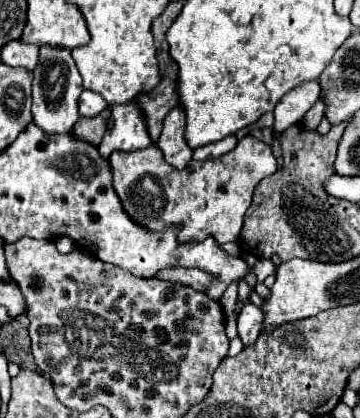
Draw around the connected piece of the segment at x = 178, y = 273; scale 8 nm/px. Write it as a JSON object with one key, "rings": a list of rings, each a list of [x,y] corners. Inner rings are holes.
{"rings":[[[169,267],[169,269],[161,269],[155,277],[157,279],[163,279],[163,281],[173,281],[173,283],[189,285],[195,291],[207,289],[207,281],[211,281],[211,277],[207,277],[207,273],[199,273],[199,269],[189,269],[189,267]]]}

